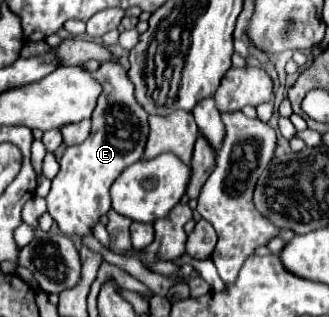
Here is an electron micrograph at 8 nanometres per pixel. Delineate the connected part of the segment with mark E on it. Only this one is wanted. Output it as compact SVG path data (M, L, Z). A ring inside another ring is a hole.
M111 58L101 62L101 66L93 72L93 78L103 90L91 114L91 134L87 142L63 152L59 160L61 168L51 182L51 192L47 194L47 212L53 216L59 230L67 236L77 234L79 238L91 234L99 218L109 212L111 184L127 166L141 160L149 134L149 114L135 100L135 88L127 76L127 68L117 58Z

